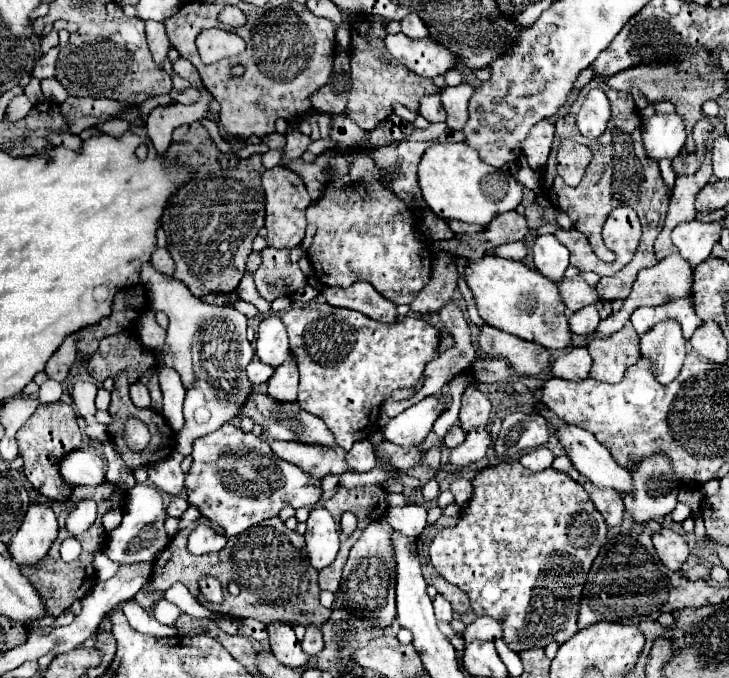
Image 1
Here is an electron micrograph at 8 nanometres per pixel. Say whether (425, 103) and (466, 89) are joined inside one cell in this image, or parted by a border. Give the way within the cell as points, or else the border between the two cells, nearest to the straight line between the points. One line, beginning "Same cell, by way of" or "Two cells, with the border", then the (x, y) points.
Two cells, with the border (440, 91), (441, 103), (447, 114), (446, 121)

